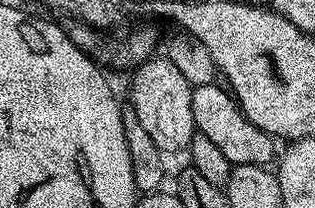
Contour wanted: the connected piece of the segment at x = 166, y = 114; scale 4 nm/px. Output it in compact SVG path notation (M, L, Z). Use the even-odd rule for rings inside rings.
M157 55L141 62L132 70L133 76L133 112L143 123L143 128L151 139L163 151L169 149L184 150L193 141L197 133L197 124L191 115L192 90L182 72L165 55Z

